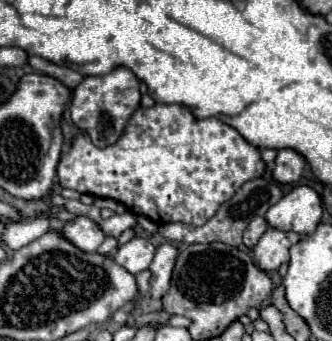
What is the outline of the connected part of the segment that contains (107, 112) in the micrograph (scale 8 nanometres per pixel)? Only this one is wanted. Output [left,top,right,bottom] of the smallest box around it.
[70,67,140,147]

